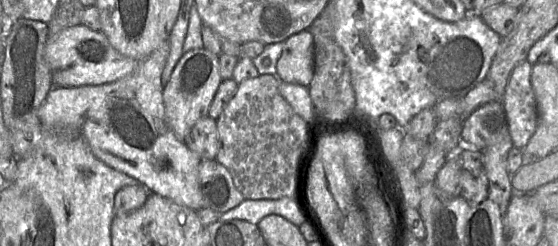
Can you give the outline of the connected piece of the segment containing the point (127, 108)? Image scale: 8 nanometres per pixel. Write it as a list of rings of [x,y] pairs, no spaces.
[[[165,41],[140,59],[134,72],[112,83],[55,86],[37,116],[52,132],[82,138],[96,158],[137,179],[149,192],[197,211],[204,208],[198,178],[202,158],[177,138],[166,119],[161,76],[169,50],[169,41]]]

